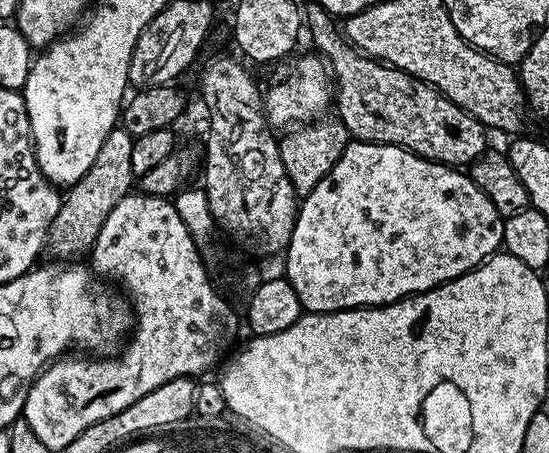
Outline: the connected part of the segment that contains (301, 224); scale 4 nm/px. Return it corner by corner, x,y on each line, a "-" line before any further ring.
352,140
344,148
344,156
336,160
332,172
328,172
328,176
324,176
324,180
320,180
320,184
316,184
316,188
312,188
312,192
301,199
290,243
286,245
284,251
284,259
286,258
284,277
292,284
292,288
296,288
296,296
303,311
311,314
331,314
337,310
386,306
389,302
399,302
401,298
436,288
441,282
450,282
456,276
476,268
493,254
499,253
502,246
503,221
500,212
492,208
492,200
488,200
488,196
484,196
484,192
476,188
469,173
453,166
445,166
443,162
430,162
426,158
421,158
419,154
413,154
399,146

